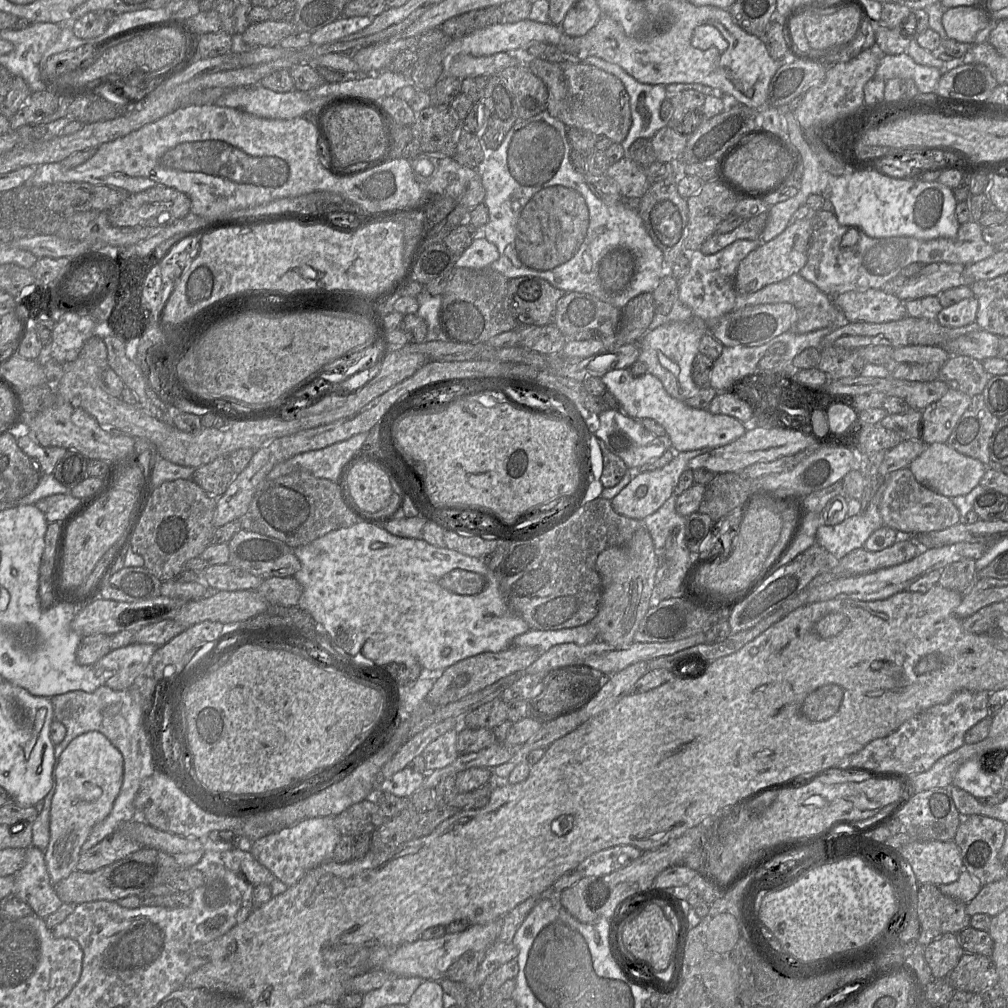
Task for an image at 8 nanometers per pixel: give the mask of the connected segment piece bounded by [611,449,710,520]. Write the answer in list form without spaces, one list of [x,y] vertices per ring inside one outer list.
[[[710,449],[675,451],[673,459],[664,467],[650,471],[640,470],[611,500],[613,509],[621,515],[637,520],[643,520],[648,515],[653,514],[673,494],[681,474],[688,469],[689,460],[708,450]]]

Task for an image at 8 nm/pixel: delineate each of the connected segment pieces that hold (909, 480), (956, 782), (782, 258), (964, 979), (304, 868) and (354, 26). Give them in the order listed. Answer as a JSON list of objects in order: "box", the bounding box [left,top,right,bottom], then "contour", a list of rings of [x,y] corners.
[{"box":[880,468,960,536],"contour":[[[910,468],[894,471],[888,477],[880,505],[883,525],[909,536],[946,529],[960,522],[960,514],[952,499],[918,482]]]},{"box":[951,750,1003,798],"contour":[[[991,750],[989,753],[986,753],[983,758],[972,758],[961,764],[953,778],[951,786],[959,787],[971,795],[975,796],[976,798],[984,798],[989,797],[997,792],[999,792],[1002,787],[1002,778],[996,773],[996,771],[989,771],[987,769],[995,769],[993,767],[993,757],[995,757],[995,762],[999,761],[999,757],[996,758],[996,754],[1003,752],[1002,750]]]},{"box":[734,218,812,294],"contour":[[[803,218],[789,223],[785,230],[772,240],[762,242],[740,261],[734,282],[735,290],[741,294],[753,293],[799,273],[807,262],[811,234],[812,224],[809,219]]]},{"box":[947,952,998,993],"contour":[[[965,952],[947,976],[955,990],[980,993],[998,984],[998,974],[990,956]]]},{"box":[249,816,341,887],"contour":[[[333,816],[309,818],[258,839],[249,846],[249,851],[260,864],[274,874],[276,879],[291,887],[310,870],[333,860],[334,850],[341,836]]]},{"box":[311,16,373,45],"contour":[[[341,16],[334,22],[327,24],[321,29],[311,34],[311,44],[322,45],[339,41],[347,36],[369,26],[373,18],[363,17],[344,17]]]}]

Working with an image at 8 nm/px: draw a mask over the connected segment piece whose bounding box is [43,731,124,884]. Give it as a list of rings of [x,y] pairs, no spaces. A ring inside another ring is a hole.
[[[99,731],[75,737],[63,750],[54,769],[55,793],[50,808],[50,840],[43,851],[53,884],[77,870],[82,846],[95,825],[112,811],[124,776],[124,758],[111,741]]]

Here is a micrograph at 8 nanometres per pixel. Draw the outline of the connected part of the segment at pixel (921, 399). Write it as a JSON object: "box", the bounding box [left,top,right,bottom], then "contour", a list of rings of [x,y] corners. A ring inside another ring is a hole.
{"box":[894,379,949,410],"contour":[[[894,379],[895,396],[904,399],[915,410],[924,410],[942,398],[949,386],[938,379],[930,382],[917,382]]]}

